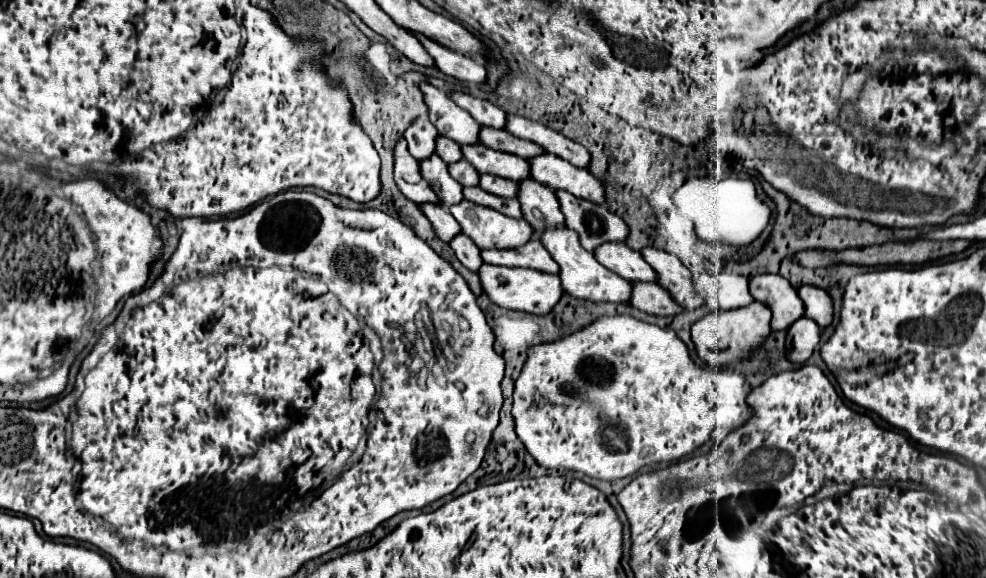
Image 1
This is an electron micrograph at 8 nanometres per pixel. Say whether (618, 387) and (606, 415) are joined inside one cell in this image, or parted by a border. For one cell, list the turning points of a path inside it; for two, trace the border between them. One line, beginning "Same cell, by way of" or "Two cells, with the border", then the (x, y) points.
Same cell, by way of (609, 399)

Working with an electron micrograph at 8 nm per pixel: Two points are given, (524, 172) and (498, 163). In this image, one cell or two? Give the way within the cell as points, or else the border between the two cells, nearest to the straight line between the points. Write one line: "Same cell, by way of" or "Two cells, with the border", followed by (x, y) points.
Same cell, by way of (511, 166)

